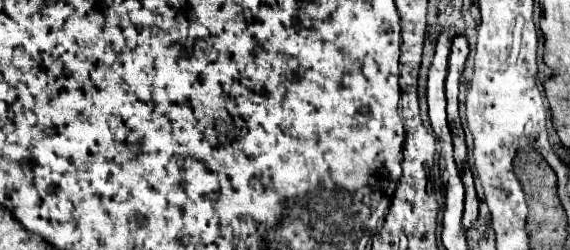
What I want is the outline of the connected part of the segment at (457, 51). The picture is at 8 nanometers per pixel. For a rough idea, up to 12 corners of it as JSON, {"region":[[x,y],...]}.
{"region":[[456,37],[446,77],[448,119],[460,129],[458,83],[468,57],[468,41]]}

